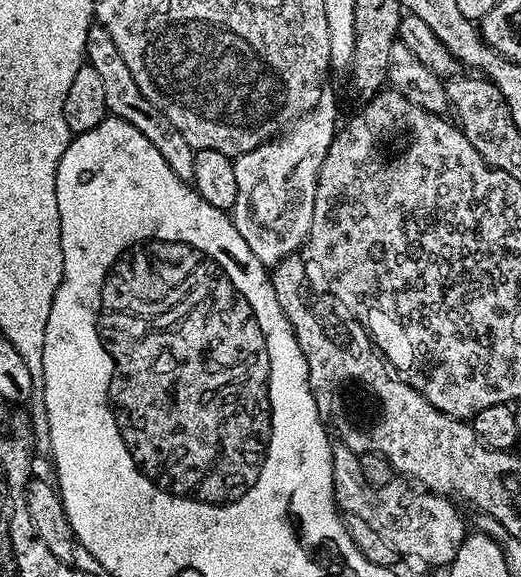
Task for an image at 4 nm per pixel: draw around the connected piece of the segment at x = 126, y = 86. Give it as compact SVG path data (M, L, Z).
M90 26L85 57L88 66L93 67L95 73L99 73L99 81L103 84L103 93L107 97L108 114L112 118L125 119L135 125L135 129L139 129L139 133L143 133L143 137L147 137L147 141L151 141L151 145L159 149L163 161L171 165L171 173L175 173L175 177L183 182L192 184L195 177L195 148L187 145L183 133L179 133L179 129L175 129L175 125L171 125L171 121L167 121L167 117L163 117L163 113L159 113L159 109L155 109L155 105L151 105L151 101L143 97L139 85L135 85L135 77L131 77L131 69L127 69L119 49L115 49L115 41L111 41L111 33L107 33L105 27Z

